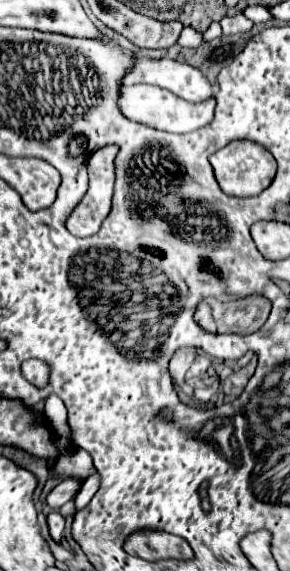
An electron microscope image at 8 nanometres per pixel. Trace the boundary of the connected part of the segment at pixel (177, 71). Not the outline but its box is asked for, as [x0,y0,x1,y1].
[122,56,212,102]

